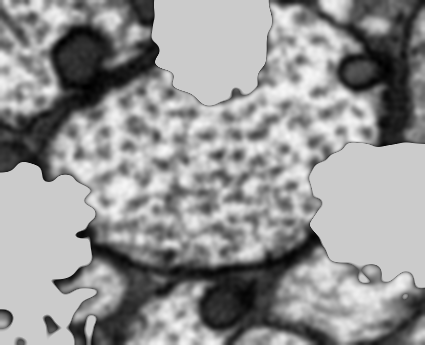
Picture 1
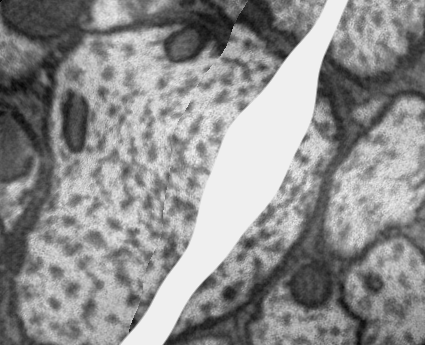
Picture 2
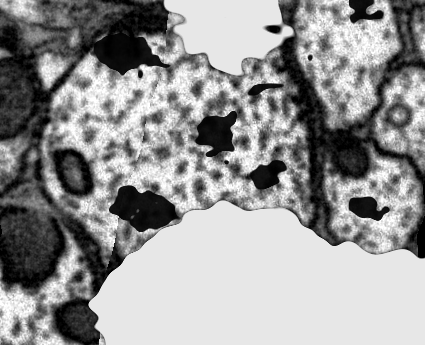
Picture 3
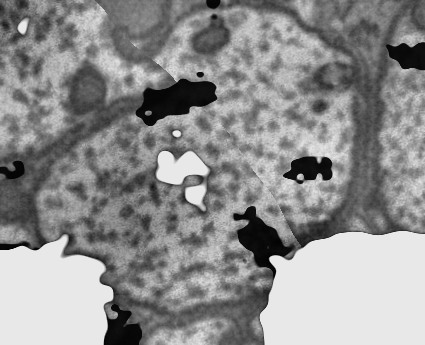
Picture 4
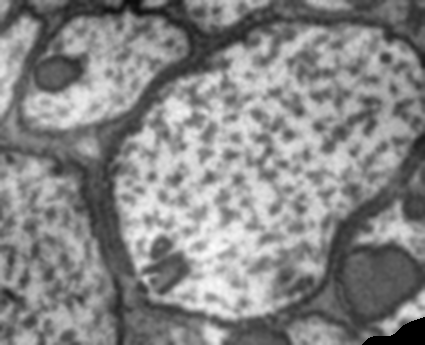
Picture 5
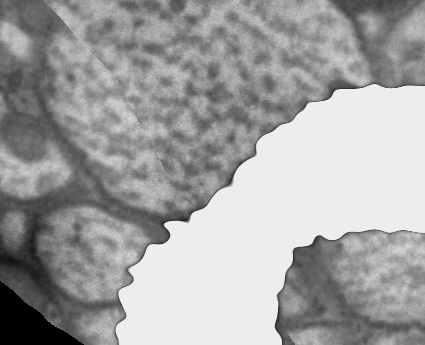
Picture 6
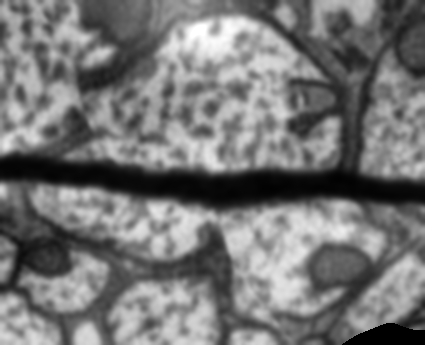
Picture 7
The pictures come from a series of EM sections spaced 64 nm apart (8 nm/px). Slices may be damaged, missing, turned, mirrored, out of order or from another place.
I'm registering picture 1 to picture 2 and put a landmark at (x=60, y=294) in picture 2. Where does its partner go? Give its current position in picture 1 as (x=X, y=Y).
(x=89, y=152)

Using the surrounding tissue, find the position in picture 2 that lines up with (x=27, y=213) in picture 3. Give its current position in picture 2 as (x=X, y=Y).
(x=19, y=129)

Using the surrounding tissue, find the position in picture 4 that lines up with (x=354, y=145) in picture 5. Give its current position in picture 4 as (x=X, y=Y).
(x=125, y=167)

